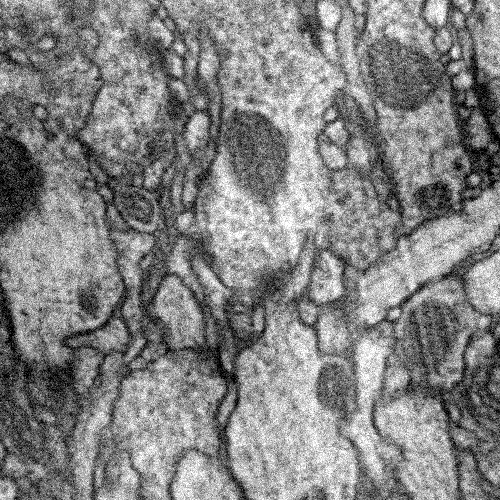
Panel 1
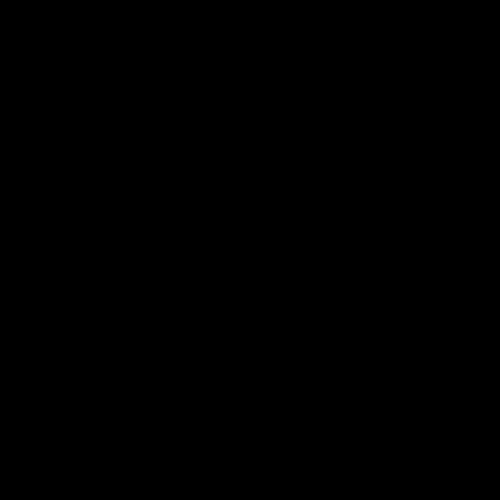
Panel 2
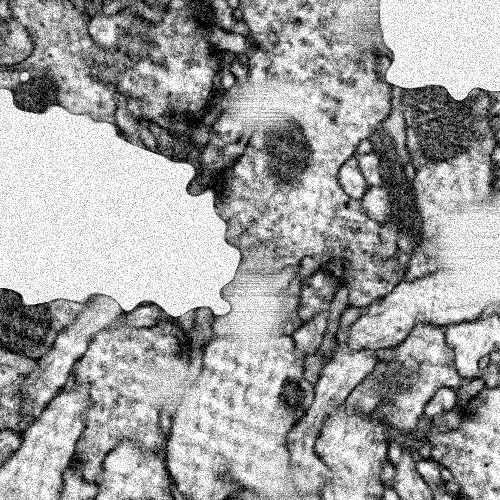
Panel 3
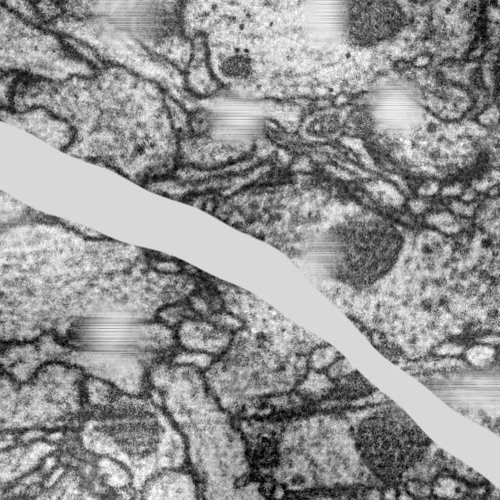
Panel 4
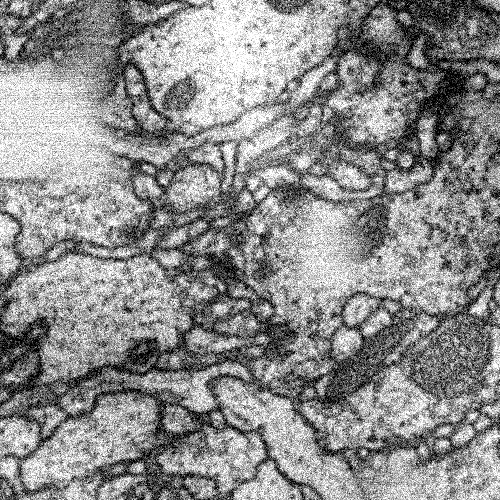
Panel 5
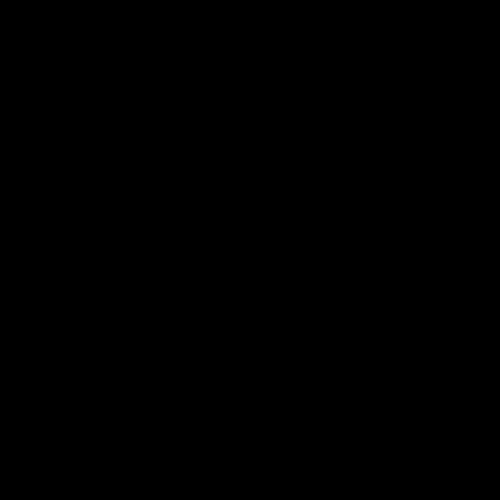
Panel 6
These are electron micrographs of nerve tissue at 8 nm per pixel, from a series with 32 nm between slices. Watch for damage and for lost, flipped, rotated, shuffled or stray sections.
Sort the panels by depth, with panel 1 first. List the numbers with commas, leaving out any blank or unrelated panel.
1, 4, 3, 5

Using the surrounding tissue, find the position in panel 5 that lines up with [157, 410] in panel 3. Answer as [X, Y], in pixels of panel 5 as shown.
[66, 238]

